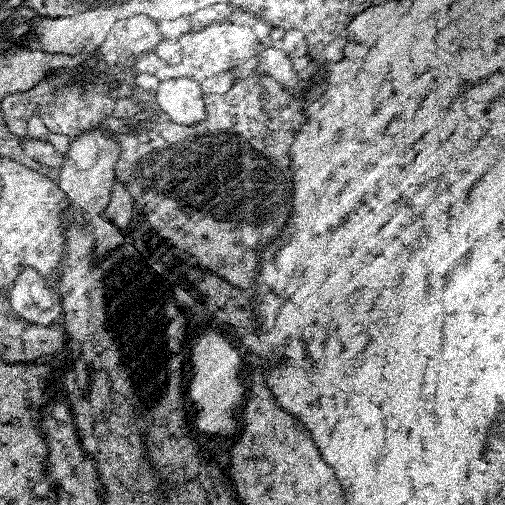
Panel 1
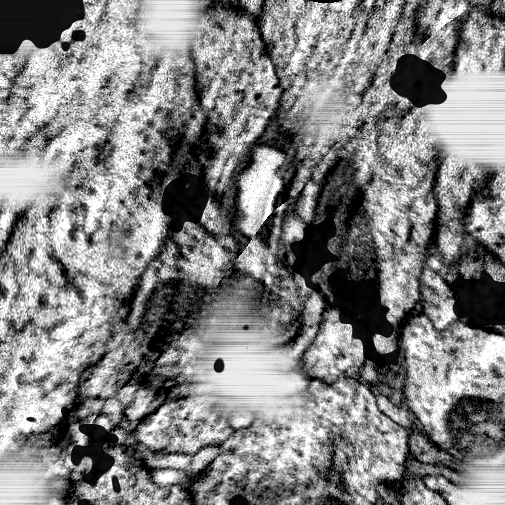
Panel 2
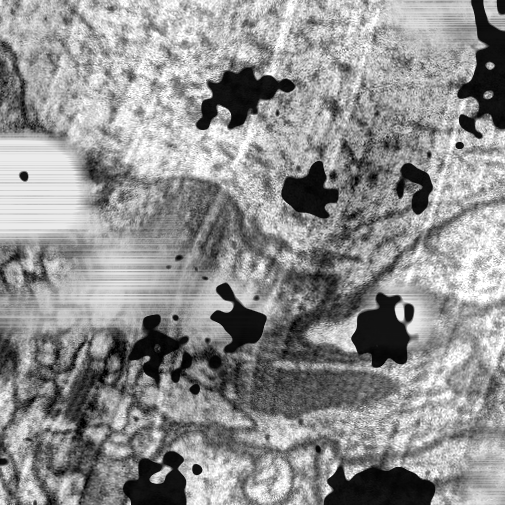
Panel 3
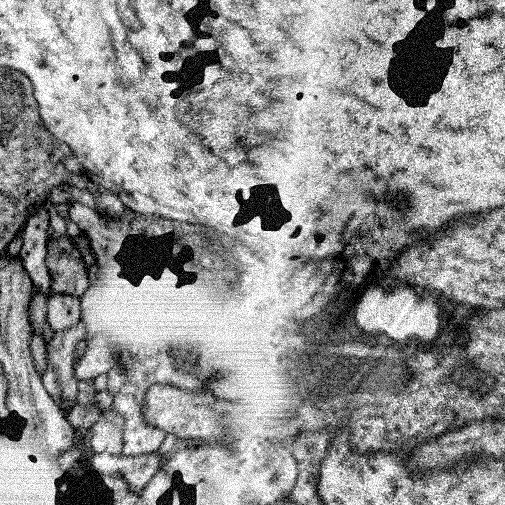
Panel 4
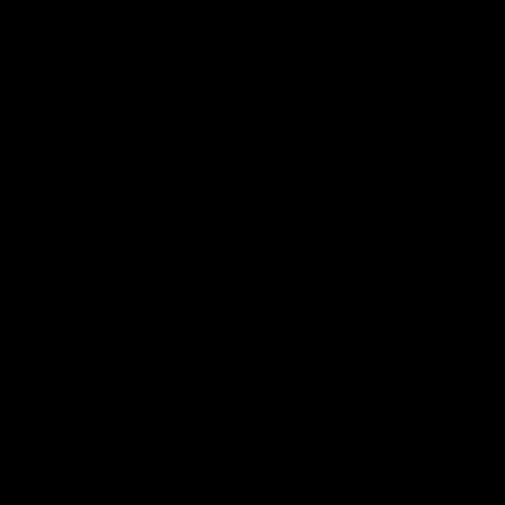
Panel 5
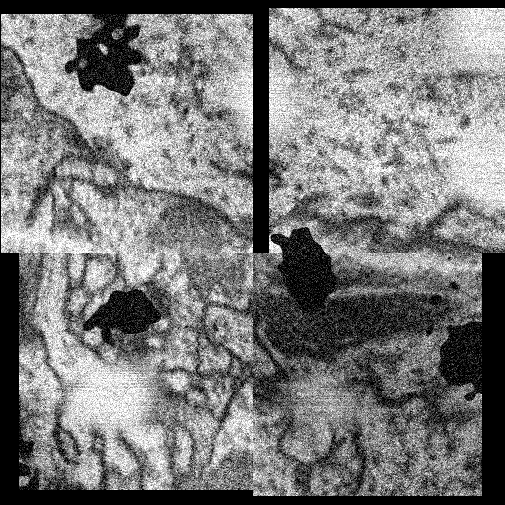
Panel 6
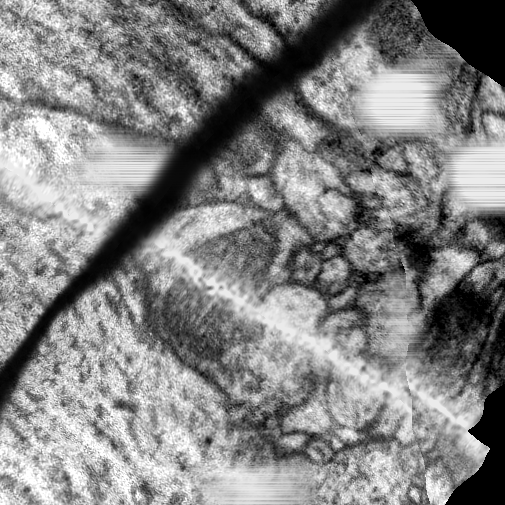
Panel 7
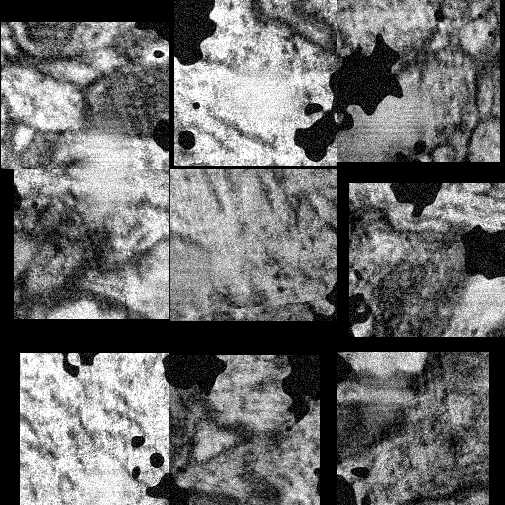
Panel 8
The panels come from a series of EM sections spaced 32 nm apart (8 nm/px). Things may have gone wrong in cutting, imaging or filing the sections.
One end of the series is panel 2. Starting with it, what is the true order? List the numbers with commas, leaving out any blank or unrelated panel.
2, 8, 7, 1, 3, 6, 4

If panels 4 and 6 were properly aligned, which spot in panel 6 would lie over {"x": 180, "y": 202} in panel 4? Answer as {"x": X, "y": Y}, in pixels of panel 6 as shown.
{"x": 169, "y": 173}

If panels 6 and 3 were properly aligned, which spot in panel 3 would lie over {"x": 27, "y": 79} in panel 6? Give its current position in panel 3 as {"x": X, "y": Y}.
{"x": 19, "y": 81}

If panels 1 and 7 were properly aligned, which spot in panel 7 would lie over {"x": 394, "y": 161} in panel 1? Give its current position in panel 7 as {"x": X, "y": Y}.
{"x": 142, "y": 464}

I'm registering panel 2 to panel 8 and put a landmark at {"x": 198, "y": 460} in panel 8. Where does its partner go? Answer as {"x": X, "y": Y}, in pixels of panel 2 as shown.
{"x": 349, "y": 492}

